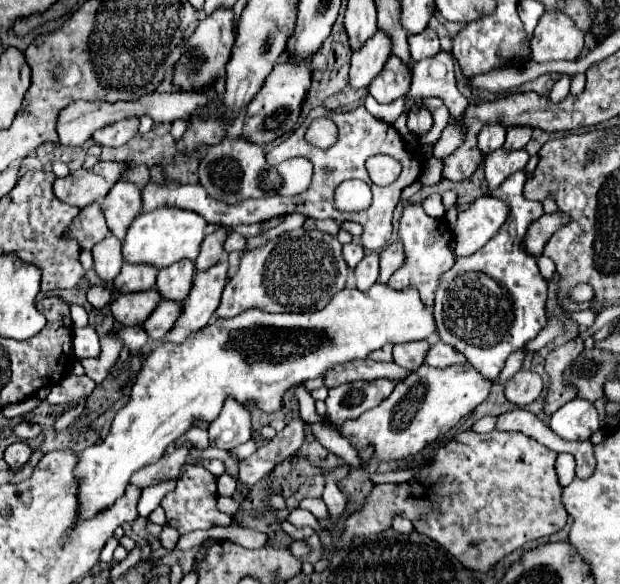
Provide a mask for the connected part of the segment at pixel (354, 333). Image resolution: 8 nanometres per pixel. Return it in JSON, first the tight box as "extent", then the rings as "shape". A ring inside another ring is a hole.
{"extent":[76,285,436,519],"shape":[[[372,285],[368,293],[358,291],[358,289],[342,289],[332,297],[332,301],[312,313],[266,313],[262,309],[246,309],[238,317],[232,319],[216,319],[208,327],[200,329],[200,333],[192,333],[184,343],[164,343],[160,345],[144,363],[144,369],[140,371],[136,385],[132,387],[132,397],[126,407],[122,407],[114,423],[110,427],[108,437],[102,441],[98,447],[88,447],[80,453],[80,463],[76,467],[76,475],[80,477],[80,517],[88,519],[96,515],[98,511],[106,509],[112,505],[118,497],[124,495],[124,489],[138,469],[144,465],[156,461],[162,457],[162,453],[172,445],[176,439],[180,439],[190,427],[198,423],[212,423],[224,405],[228,397],[234,401],[240,401],[242,405],[254,403],[260,411],[274,415],[282,409],[282,397],[288,389],[296,387],[298,383],[304,383],[308,379],[322,379],[324,373],[332,371],[336,365],[344,365],[354,359],[366,359],[372,351],[384,347],[386,343],[390,345],[400,345],[408,341],[418,341],[418,339],[428,339],[436,331],[434,317],[432,313],[422,305],[418,291],[416,289],[406,289],[406,291],[394,291],[388,289],[388,285]],[[258,331],[266,331],[276,339],[292,339],[294,333],[298,335],[296,341],[296,351],[272,351],[272,345],[264,339],[260,339],[258,347],[246,345],[246,337],[258,335]]]}

